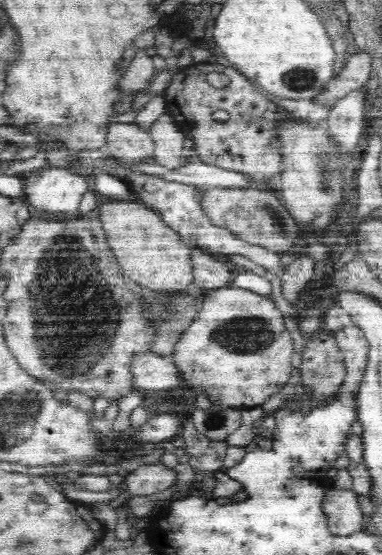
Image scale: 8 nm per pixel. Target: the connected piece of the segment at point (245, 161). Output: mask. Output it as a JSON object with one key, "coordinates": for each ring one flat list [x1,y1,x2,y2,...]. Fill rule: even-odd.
{"coordinates":[[209,62,193,63,187,68,181,68,172,77,170,85,164,92,164,99,166,113,174,118,174,121,188,138,193,139,196,154,202,158,204,163,238,172,254,183,268,183,280,173,280,152,276,148,275,138,271,130,273,129,272,125,274,125,274,121,280,119,280,117,284,117,286,110,270,102,267,97,263,96,247,80,246,75,243,75,240,71],[210,73,222,73,222,75,226,75,230,79,230,83,222,88,213,87,206,80,206,77],[217,109,226,110,230,115,229,119,225,122,216,121,212,113]]}

